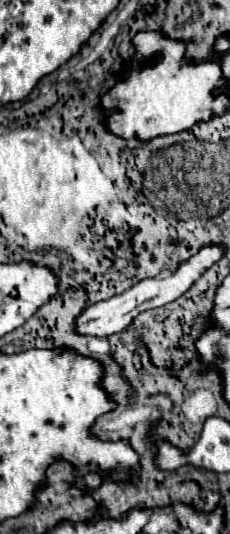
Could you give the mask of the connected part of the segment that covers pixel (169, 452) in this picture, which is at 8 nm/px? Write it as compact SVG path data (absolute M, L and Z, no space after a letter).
M164 441L156 443L156 447L158 447L156 465L160 469L176 469L176 467L180 467L184 463L192 463L192 465L198 467L200 461L204 461L204 453L196 453L196 449L194 451L192 449L190 451L180 451L180 449L164 443Z

